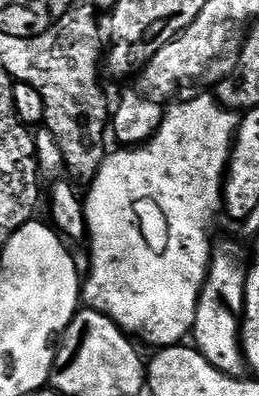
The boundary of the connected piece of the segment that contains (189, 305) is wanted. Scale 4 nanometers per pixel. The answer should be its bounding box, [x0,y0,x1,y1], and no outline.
[81,96,241,347]

